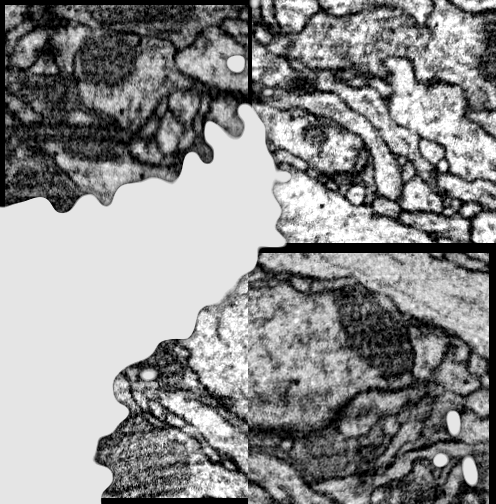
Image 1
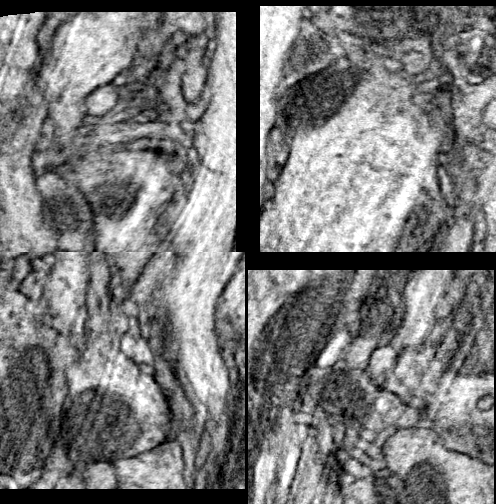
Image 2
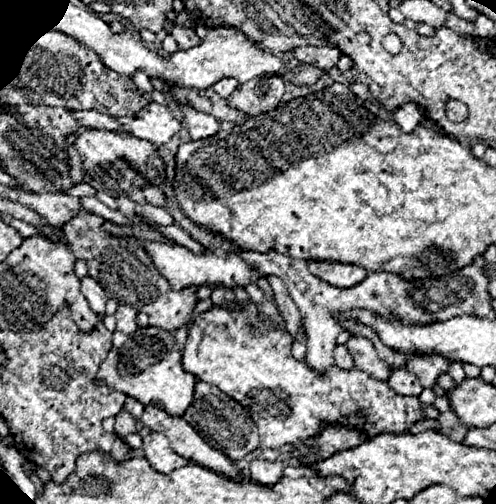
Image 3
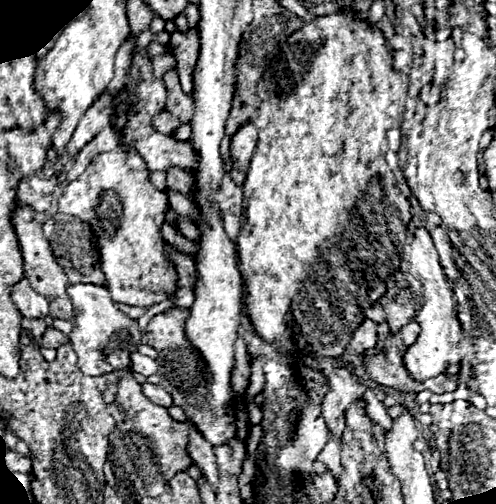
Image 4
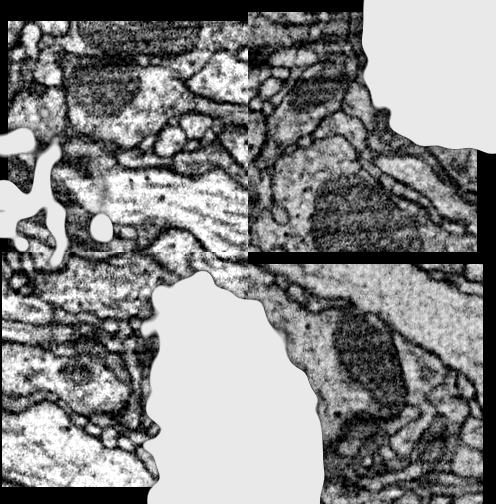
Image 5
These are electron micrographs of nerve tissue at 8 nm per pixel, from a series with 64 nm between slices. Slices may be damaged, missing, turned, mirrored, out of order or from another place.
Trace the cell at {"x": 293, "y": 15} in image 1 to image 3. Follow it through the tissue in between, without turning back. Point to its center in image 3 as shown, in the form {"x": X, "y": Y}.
{"x": 163, "y": 458}

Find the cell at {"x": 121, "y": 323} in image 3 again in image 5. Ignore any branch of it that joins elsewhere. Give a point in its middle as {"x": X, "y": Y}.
{"x": 196, "y": 125}

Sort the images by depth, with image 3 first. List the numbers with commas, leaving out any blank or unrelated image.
3, 4, 2, 5, 1

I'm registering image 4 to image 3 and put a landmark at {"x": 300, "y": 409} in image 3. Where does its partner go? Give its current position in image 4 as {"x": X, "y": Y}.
{"x": 110, "y": 168}

